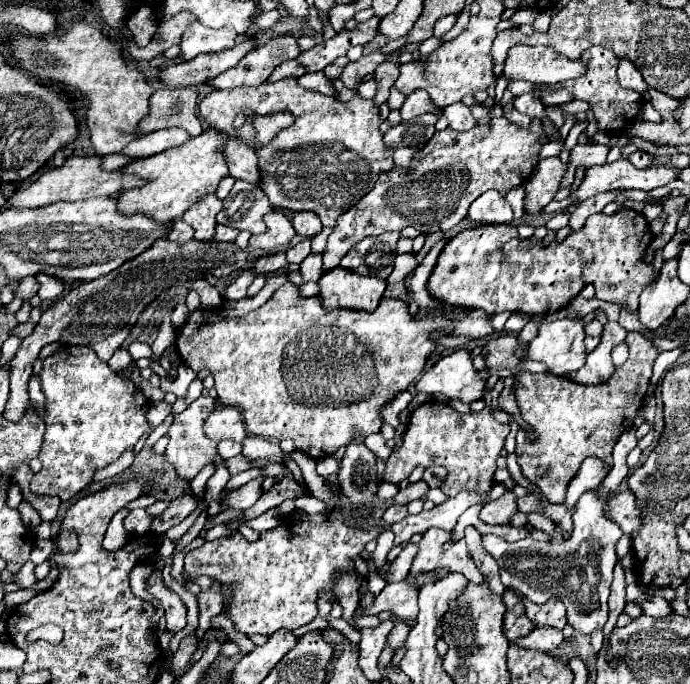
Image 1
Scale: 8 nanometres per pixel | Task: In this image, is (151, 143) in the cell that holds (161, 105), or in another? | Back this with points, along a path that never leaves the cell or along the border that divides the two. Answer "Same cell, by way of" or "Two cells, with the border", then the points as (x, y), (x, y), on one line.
Two cells, with the border (134, 138), (140, 139), (142, 136), (146, 136), (146, 134), (156, 130), (168, 128), (181, 128), (188, 132), (191, 137)

